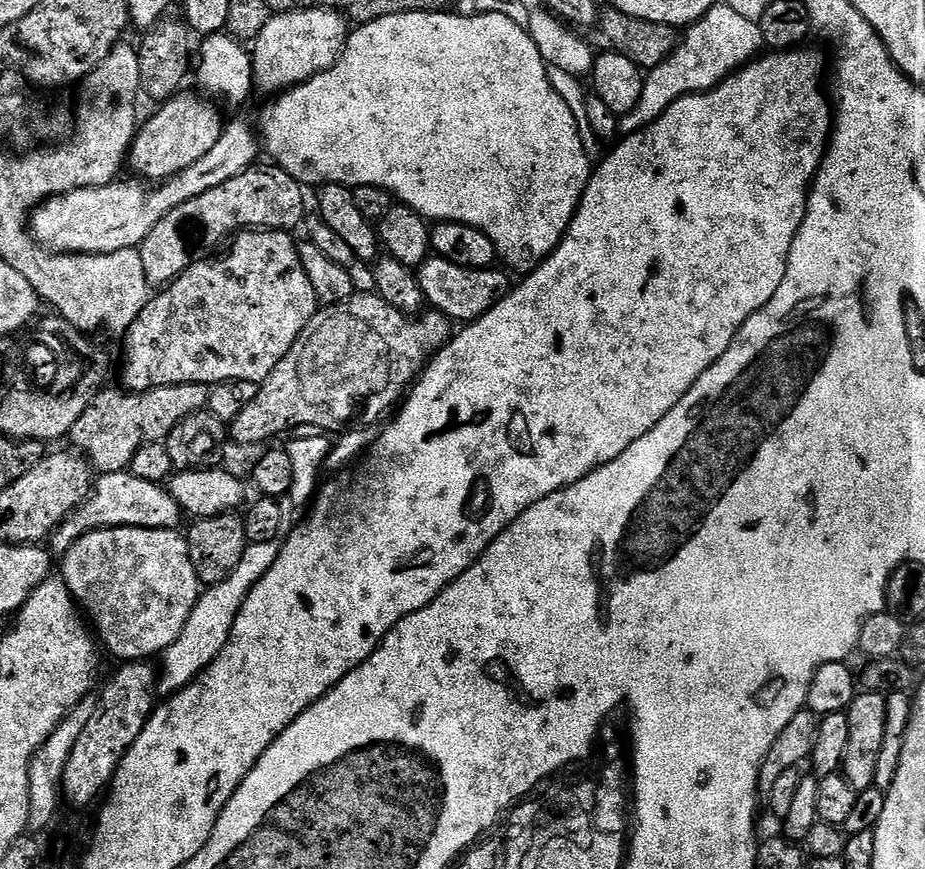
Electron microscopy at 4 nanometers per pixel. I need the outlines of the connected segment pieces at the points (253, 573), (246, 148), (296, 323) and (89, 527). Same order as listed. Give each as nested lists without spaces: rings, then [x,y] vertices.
[[[277,541],[249,543],[234,574],[230,574],[226,582],[218,582],[201,591],[182,634],[162,654],[164,665],[158,668],[158,692],[161,697],[167,698],[182,691],[206,671],[218,654],[222,654],[228,644],[230,630],[234,630],[234,618],[238,618],[238,610],[242,610],[242,602],[246,602],[250,590],[268,573],[270,566],[274,566],[279,553],[280,544]]]
[[[229,123],[206,158],[200,158],[194,166],[159,186],[136,180],[126,184],[113,182],[101,188],[75,188],[72,192],[45,200],[30,217],[32,239],[48,252],[69,256],[105,256],[127,248],[139,249],[146,234],[150,234],[166,214],[182,206],[182,202],[190,202],[190,198],[198,198],[198,194],[206,194],[206,190],[214,190],[214,186],[238,178],[238,174],[257,163],[256,155],[261,152],[253,129],[251,132],[244,124]]]
[[[245,230],[231,241],[232,249],[225,256],[217,255],[215,258],[200,260],[194,266],[190,266],[190,270],[186,270],[176,280],[173,280],[167,288],[157,291],[155,295],[149,299],[147,306],[142,310],[142,314],[134,322],[134,326],[130,328],[127,334],[123,337],[124,343],[124,384],[123,387],[129,392],[149,392],[152,388],[161,388],[162,386],[170,386],[171,384],[206,384],[215,386],[224,384],[227,380],[245,380],[246,382],[254,382],[259,385],[266,377],[274,370],[274,366],[278,366],[278,362],[282,362],[282,358],[294,346],[294,342],[300,340],[300,335],[306,330],[308,323],[316,317],[318,311],[318,301],[314,294],[314,286],[310,286],[310,278],[306,278],[306,270],[302,270],[302,262],[300,261],[300,250],[297,241],[292,241],[293,237],[287,232],[270,232],[267,230]]]
[[[130,470],[105,472],[95,481],[91,496],[52,533],[51,551],[56,554],[68,552],[87,532],[103,528],[170,528],[179,529],[182,513],[178,502],[167,487],[146,482]]]

